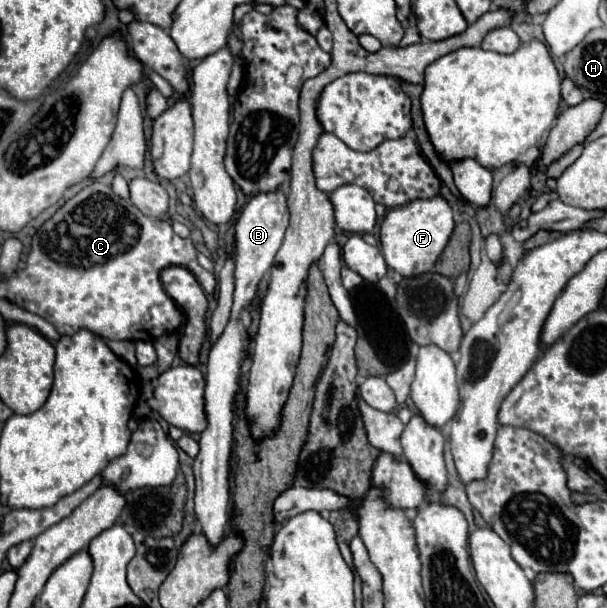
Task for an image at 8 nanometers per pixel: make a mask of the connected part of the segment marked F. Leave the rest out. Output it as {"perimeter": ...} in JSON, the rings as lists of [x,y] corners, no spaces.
{"perimeter":[[[436,195],[432,199],[414,199],[404,207],[394,207],[386,213],[380,229],[380,247],[386,259],[386,265],[400,273],[402,277],[416,277],[430,273],[446,247],[454,229],[452,209],[444,197]]]}

